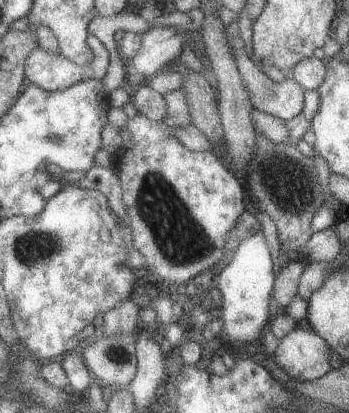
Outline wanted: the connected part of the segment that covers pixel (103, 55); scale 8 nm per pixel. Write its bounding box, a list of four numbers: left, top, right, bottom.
[27,34,111,92]

